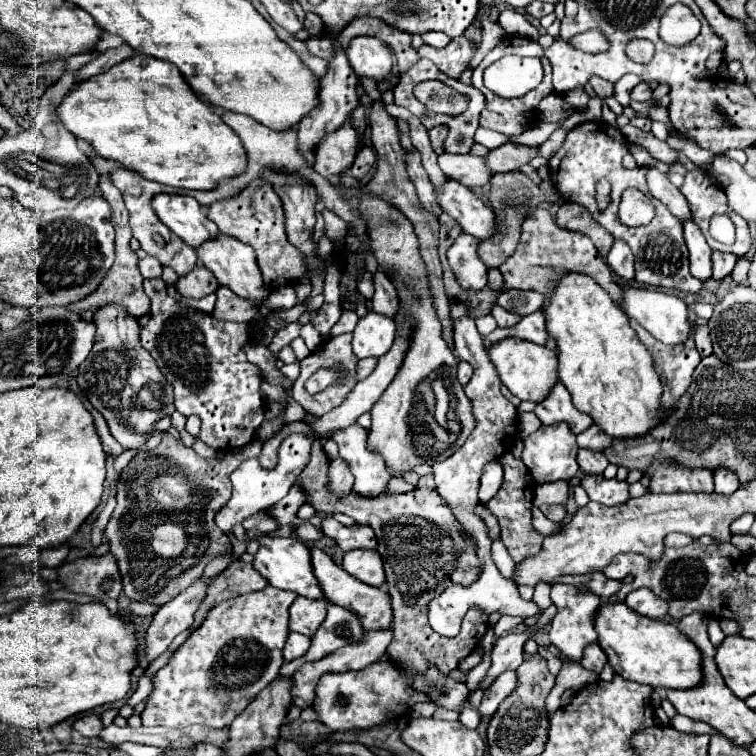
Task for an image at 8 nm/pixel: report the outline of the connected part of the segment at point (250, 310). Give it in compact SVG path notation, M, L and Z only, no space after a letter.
M218 287L216 289L216 307L214 307L214 317L222 321L252 321L258 309L252 305L252 301L238 297L232 293L228 287Z

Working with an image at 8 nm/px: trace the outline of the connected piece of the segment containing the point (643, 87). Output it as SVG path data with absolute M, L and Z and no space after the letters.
M642 81L642 83L638 83L638 85L632 89L630 95L632 95L634 101L648 101L648 99L652 97L652 89L650 89L648 83Z

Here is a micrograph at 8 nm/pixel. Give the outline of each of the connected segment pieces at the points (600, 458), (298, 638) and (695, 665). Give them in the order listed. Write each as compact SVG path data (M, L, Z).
M580 449L580 451L578 451L578 465L580 465L580 471L582 471L582 473L596 475L596 473L602 473L602 471L608 467L608 459L606 459L606 455L600 453L600 451Z
M290 631L288 641L286 641L284 649L282 649L282 651L284 651L284 659L286 659L286 661L292 661L292 659L304 655L306 649L308 649L308 645L310 645L310 639L308 639L308 637Z
M624 601L600 605L594 615L594 625L598 631L598 645L606 653L612 669L624 679L666 689L690 689L702 679L700 651L676 625L642 617Z

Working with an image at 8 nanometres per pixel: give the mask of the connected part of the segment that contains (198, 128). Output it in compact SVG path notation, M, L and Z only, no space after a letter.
M136 53L106 73L76 83L76 87L54 107L54 115L74 137L88 141L100 157L112 159L124 169L170 187L212 189L218 181L236 177L246 167L246 151L238 135L210 109L210 105L194 95L174 65L156 61L156 57L144 53Z

